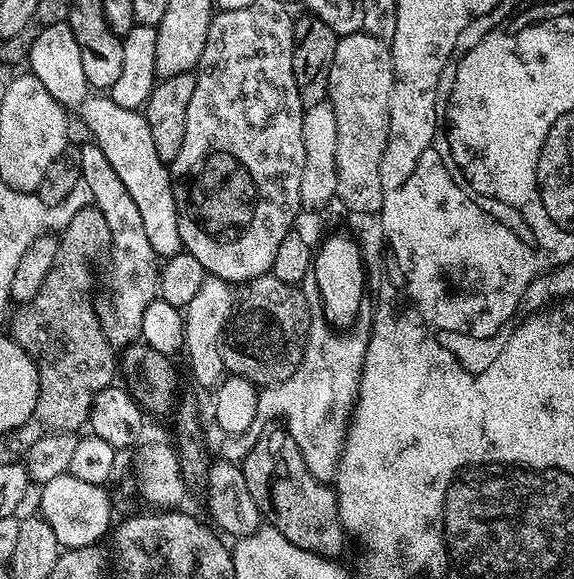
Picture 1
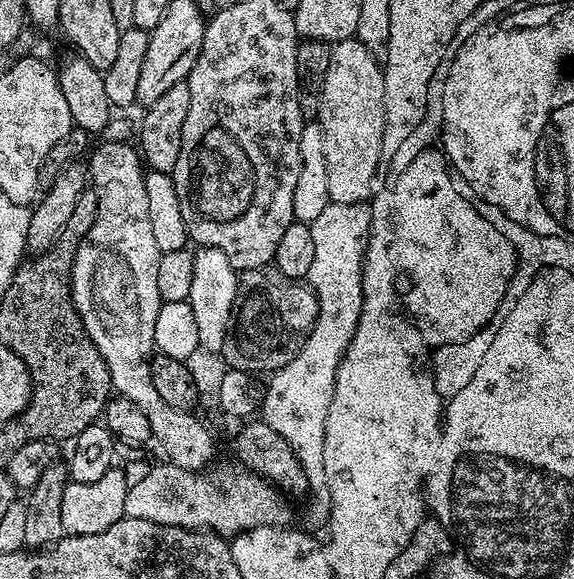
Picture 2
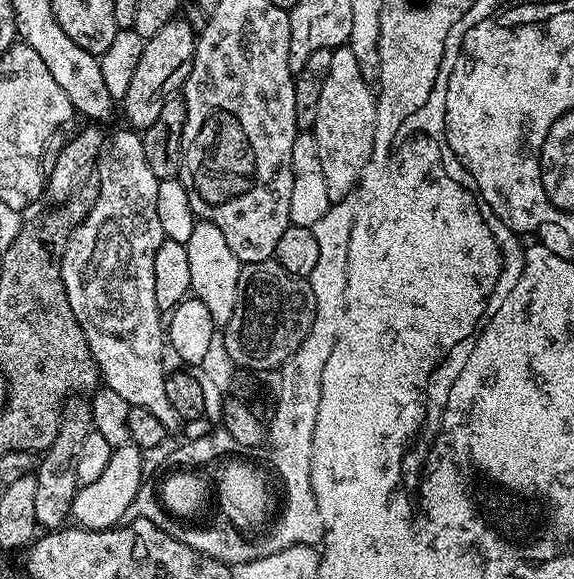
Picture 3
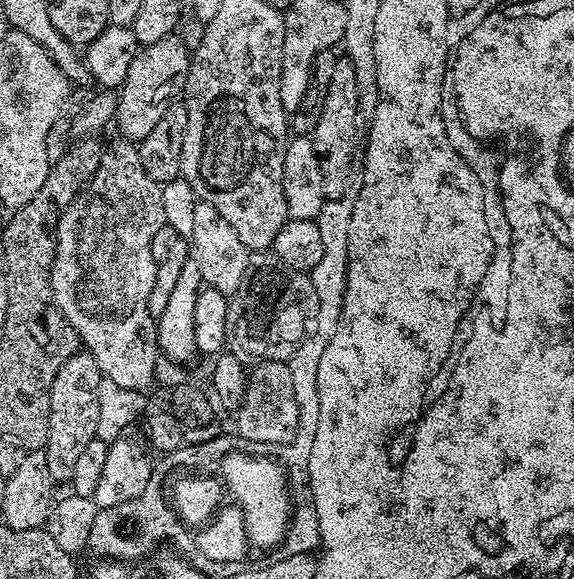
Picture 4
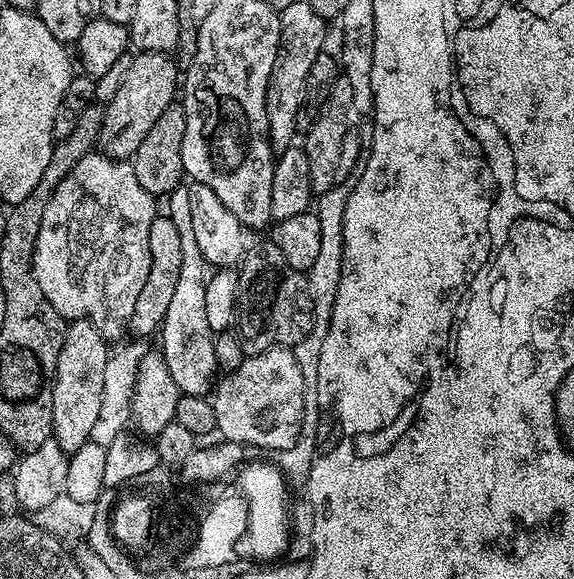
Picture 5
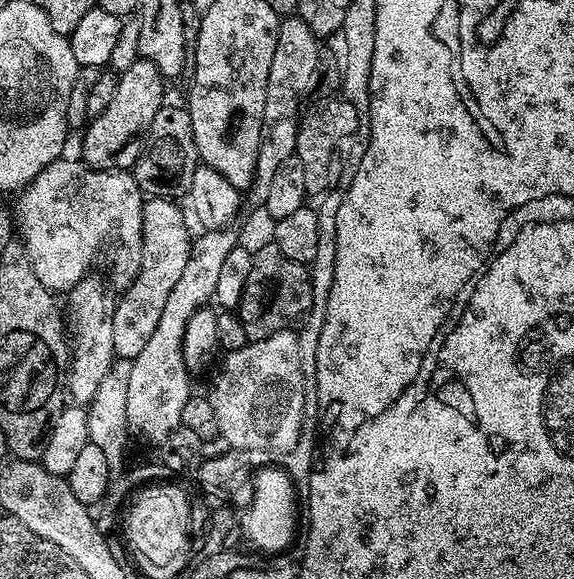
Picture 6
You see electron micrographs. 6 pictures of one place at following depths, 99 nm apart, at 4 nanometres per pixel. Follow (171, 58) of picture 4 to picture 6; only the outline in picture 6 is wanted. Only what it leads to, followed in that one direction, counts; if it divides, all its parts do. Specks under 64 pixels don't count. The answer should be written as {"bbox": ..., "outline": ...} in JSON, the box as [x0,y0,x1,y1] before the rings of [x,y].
{"bbox":[83,58,166,170],"outline":[[[143,58],[134,62],[124,72],[119,73],[116,89],[114,90],[114,99],[110,106],[102,110],[102,114],[91,117],[90,123],[83,129],[84,135],[84,156],[83,163],[89,168],[106,168],[109,170],[119,169],[121,166],[133,159],[134,148],[128,143],[132,139],[143,137],[148,131],[150,122],[154,122],[154,114],[165,107],[164,84],[166,78],[154,66],[154,62]]]}

